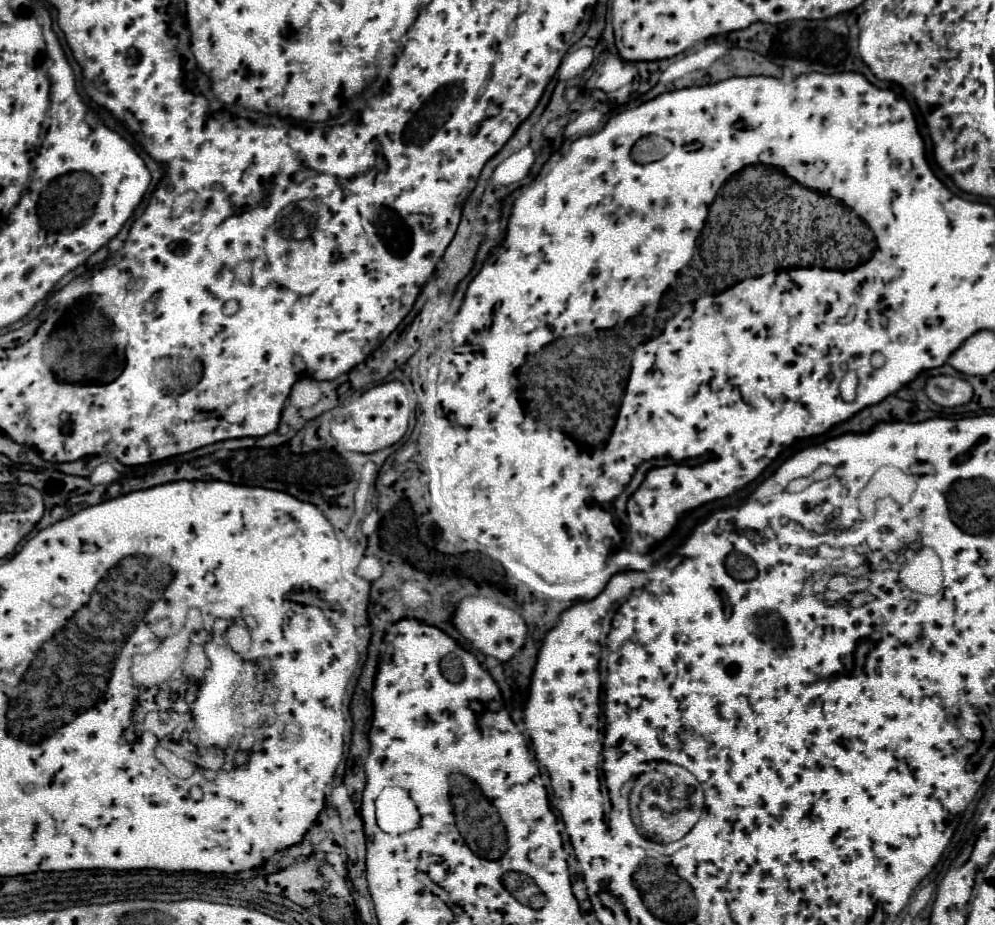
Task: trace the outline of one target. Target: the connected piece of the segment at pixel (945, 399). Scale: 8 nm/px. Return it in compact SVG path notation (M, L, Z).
M931 376L925 384L927 396L939 406L961 406L973 396L973 388L967 380L955 376Z

